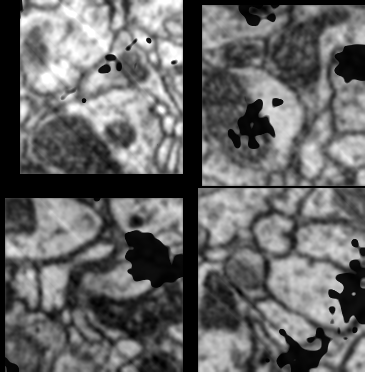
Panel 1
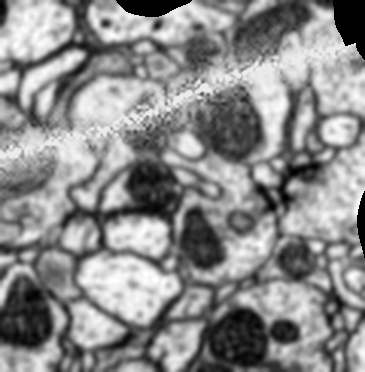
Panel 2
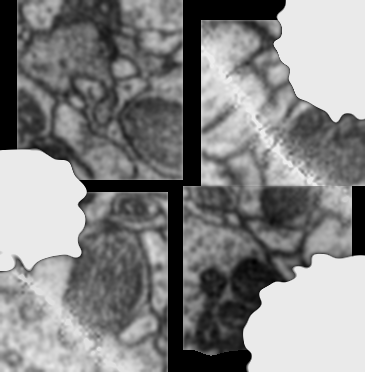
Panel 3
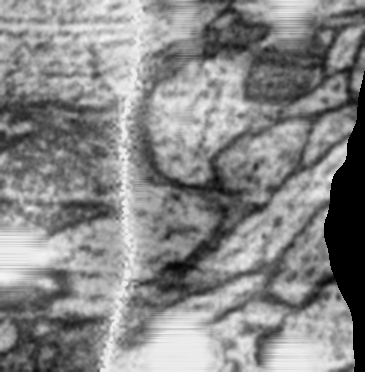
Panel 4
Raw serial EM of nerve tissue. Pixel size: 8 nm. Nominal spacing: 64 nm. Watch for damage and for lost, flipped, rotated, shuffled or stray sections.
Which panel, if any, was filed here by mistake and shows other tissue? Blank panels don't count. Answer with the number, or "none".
4

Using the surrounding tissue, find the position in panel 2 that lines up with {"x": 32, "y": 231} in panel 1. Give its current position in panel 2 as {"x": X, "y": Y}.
{"x": 7, "y": 35}

